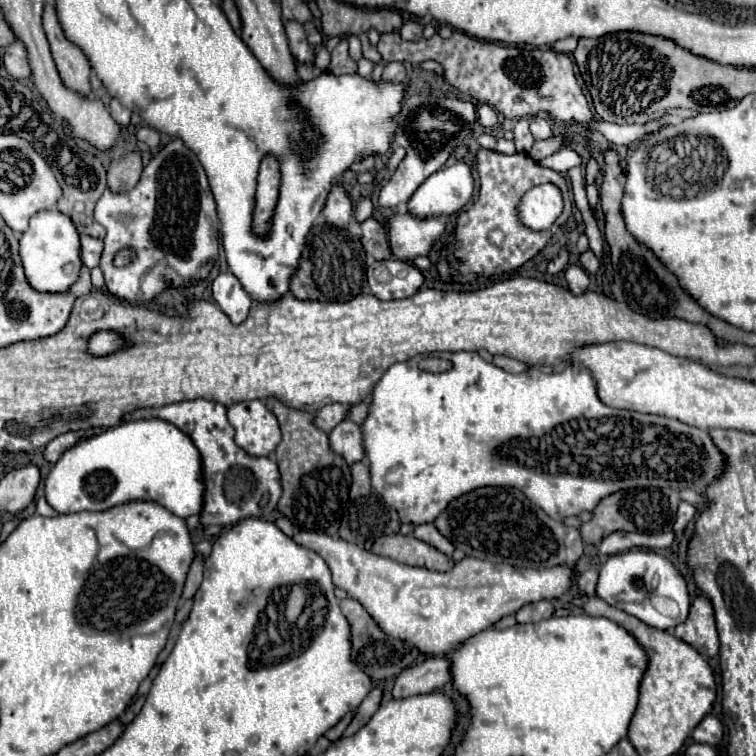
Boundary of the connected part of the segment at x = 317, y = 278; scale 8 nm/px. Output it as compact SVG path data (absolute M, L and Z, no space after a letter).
M318 219L308 233L308 243L290 283L290 291L296 299L314 301L350 301L366 291L366 255L360 243L360 229L336 229Z

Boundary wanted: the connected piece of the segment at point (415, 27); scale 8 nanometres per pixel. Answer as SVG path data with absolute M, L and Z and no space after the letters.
M406 21L400 29L400 37L404 41L416 41L422 37L422 25L416 23L416 21Z

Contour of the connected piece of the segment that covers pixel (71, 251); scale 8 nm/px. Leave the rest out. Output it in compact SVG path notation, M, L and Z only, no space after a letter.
M58 209L40 211L30 219L30 227L20 237L20 257L28 283L42 293L64 293L70 291L82 271L80 235L66 213Z

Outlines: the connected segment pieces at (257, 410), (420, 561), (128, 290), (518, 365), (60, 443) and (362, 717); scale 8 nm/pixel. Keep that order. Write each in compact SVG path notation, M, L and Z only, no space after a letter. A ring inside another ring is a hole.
M258 399L228 407L228 421L236 429L236 443L248 455L272 455L282 439L276 417Z
M400 533L378 539L372 545L372 551L382 557L392 557L398 563L426 567L432 571L450 571L454 567L454 561L448 555L444 555L442 551L434 549L432 545L428 545L416 537L404 537Z
M174 139L168 145L164 145L144 167L142 179L138 185L126 193L114 193L106 187L104 195L98 199L94 209L94 219L106 229L104 237L104 251L100 259L100 267L106 273L106 287L112 295L126 299L130 303L136 301L150 301L156 293L160 293L168 283L174 285L186 285L194 283L196 279L204 279L216 261L218 255L218 211L216 211L216 199L210 191L206 171L202 163L196 159L194 151L190 151L182 139ZM120 247L134 247L136 249L136 261L128 267L114 267L112 259L114 253Z
M496 355L494 357L494 365L498 365L500 369L504 369L508 373L520 373L520 371L528 369L526 363L518 361L518 359L512 359L512 357L506 357L506 355Z
M64 433L64 435L58 435L56 439L52 439L46 449L44 449L44 457L46 461L50 463L56 463L56 459L60 459L60 455L72 447L72 443L78 443L82 439L82 433Z
M380 687L372 689L372 691L368 693L368 697L360 703L360 707L358 707L358 711L356 711L356 717L352 719L352 723L348 725L348 729L344 731L342 737L354 735L360 727L364 727L364 723L368 723L368 719L376 713L376 709L378 709L378 705L380 705L380 699L382 699L382 689L380 689Z

